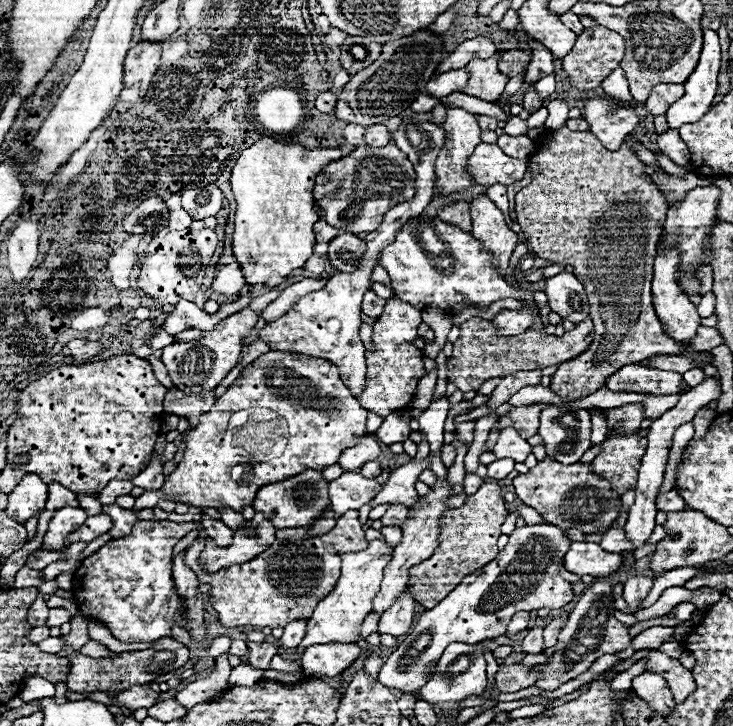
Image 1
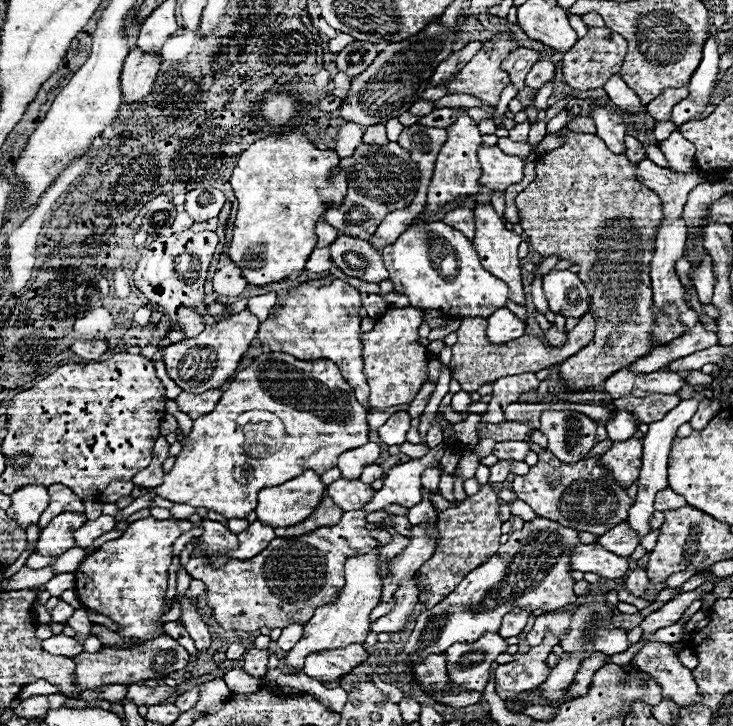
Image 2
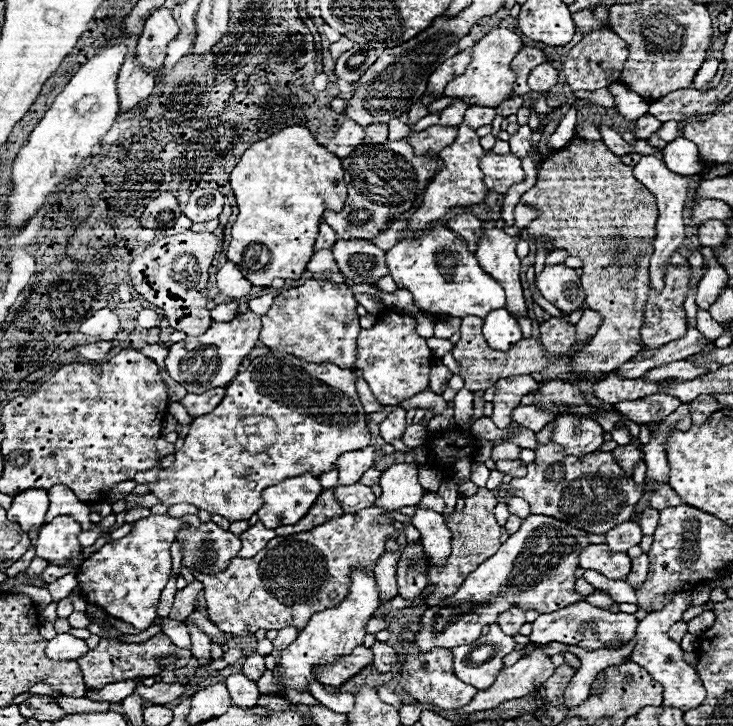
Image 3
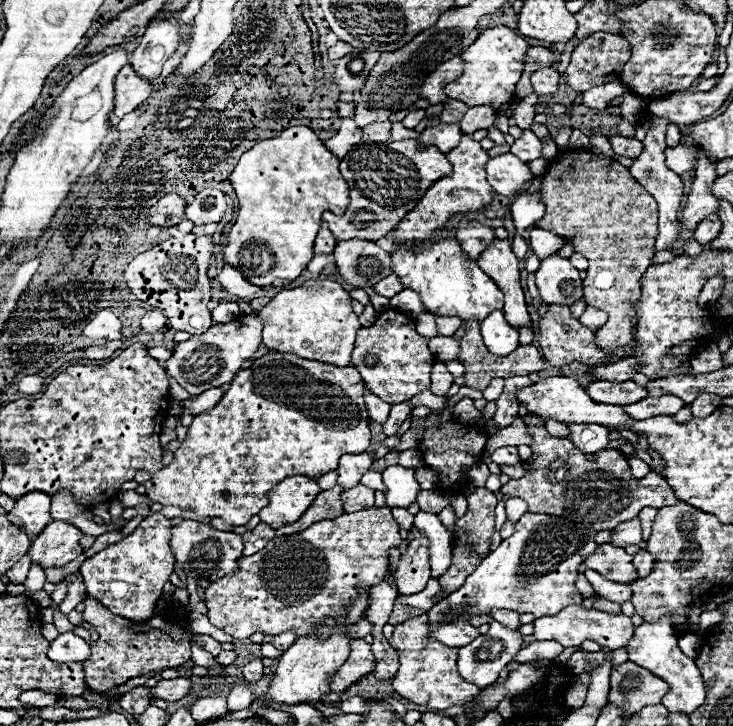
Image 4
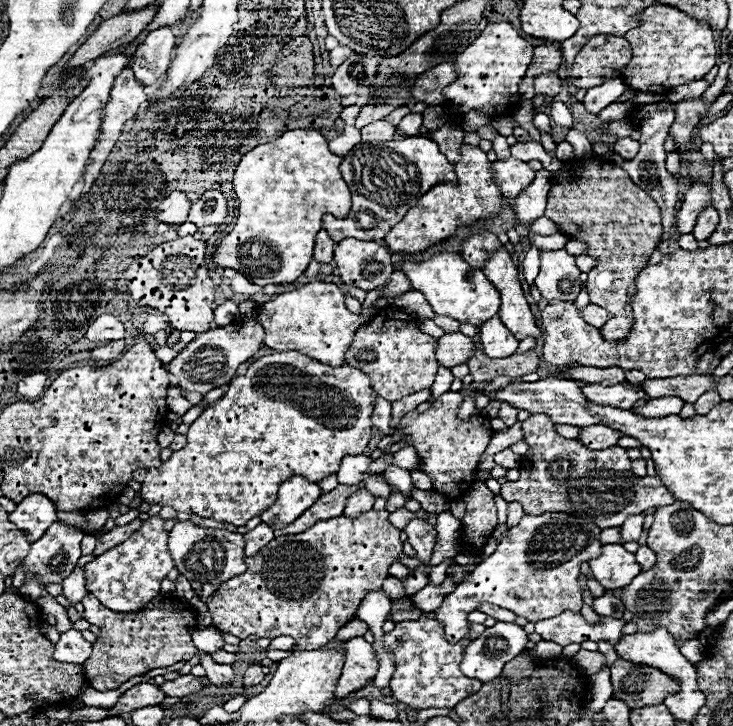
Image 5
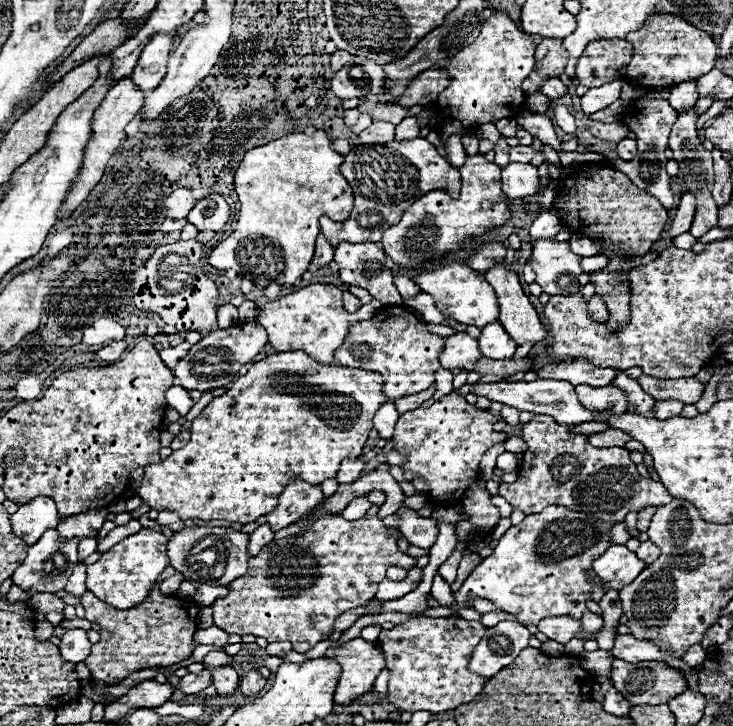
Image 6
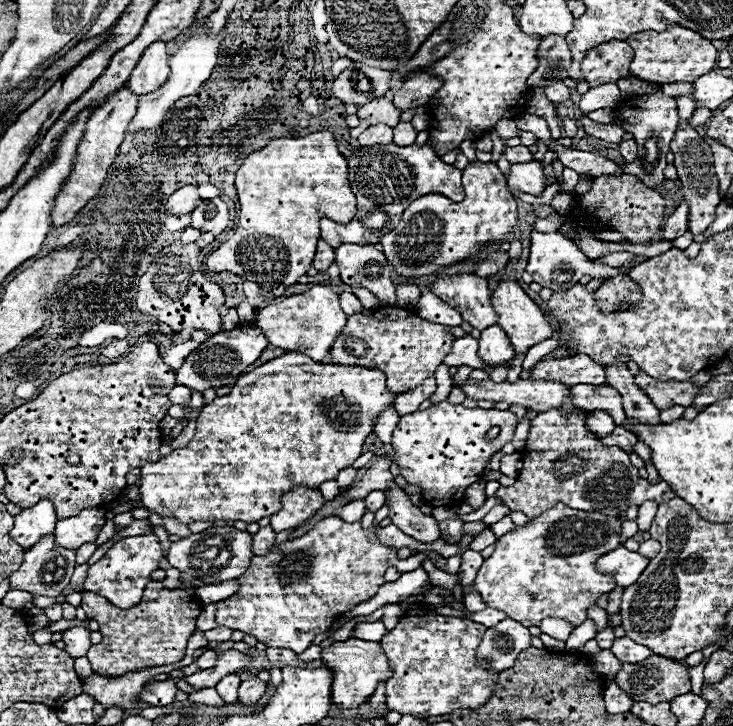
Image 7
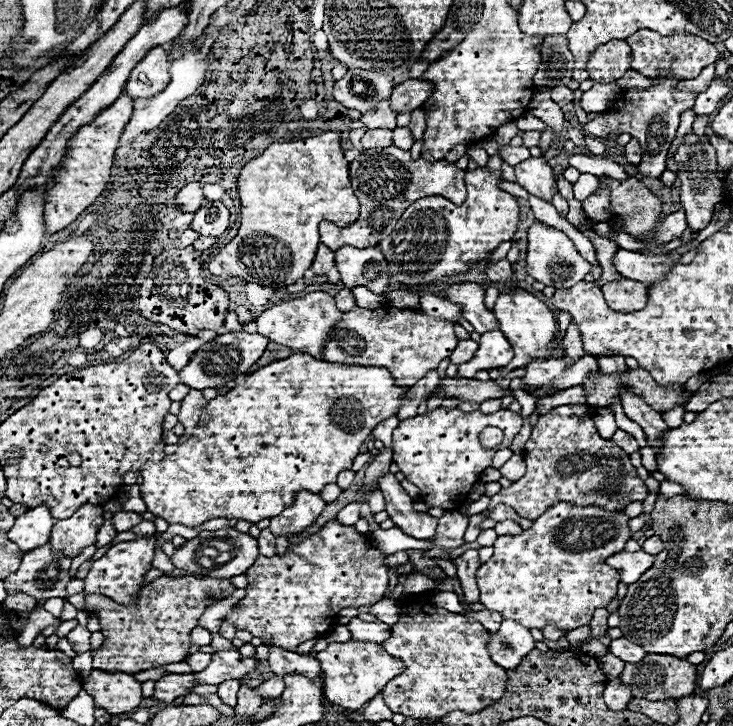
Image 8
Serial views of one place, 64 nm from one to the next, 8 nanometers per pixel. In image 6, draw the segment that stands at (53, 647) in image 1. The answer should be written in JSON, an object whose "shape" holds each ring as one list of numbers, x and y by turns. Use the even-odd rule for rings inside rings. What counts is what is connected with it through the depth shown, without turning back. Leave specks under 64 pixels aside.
{"shape":[[72,628,72,630,66,630,66,634,60,638,58,648,60,648,60,656,64,660,70,660,70,662,78,664,78,662,84,662,86,656,90,654,92,642,88,640,86,630]]}

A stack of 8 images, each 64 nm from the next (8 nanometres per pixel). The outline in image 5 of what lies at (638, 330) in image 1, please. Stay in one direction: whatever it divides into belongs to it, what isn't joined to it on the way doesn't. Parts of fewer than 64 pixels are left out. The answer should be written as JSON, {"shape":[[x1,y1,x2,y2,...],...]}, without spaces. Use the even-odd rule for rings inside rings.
{"shape":[[588,156,580,160,562,162,560,170,550,178,548,206,544,216,550,218,562,234,586,244,586,254,596,260,596,266,588,272,588,280,584,286,588,288,590,302,606,308,612,314,612,318,600,328,600,334,608,342,626,340,634,324,630,300,636,294,636,276,640,274,640,270,648,266,648,258,656,250,662,234,658,204,652,200,652,196,642,192,642,188,638,188,620,166,616,166,614,162,602,160,598,156]]}

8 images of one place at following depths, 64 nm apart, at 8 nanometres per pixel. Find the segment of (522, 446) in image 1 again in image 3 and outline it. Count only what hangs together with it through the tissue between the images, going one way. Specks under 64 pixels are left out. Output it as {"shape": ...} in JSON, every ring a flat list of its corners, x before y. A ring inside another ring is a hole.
{"shape":[[502,442,502,444,496,444,494,450,492,450,492,460,498,462,498,460,518,460,520,456,520,446,514,444,514,442]]}

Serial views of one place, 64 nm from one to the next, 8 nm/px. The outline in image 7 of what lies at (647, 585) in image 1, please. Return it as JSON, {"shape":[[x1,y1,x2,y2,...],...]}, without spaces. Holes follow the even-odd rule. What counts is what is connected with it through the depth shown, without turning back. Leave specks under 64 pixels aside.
{"shape":[[646,540,646,542,642,542,642,544,640,544,638,552,640,552,642,556,646,556,648,560,652,560,652,558,660,552,660,544,658,544,656,540]]}

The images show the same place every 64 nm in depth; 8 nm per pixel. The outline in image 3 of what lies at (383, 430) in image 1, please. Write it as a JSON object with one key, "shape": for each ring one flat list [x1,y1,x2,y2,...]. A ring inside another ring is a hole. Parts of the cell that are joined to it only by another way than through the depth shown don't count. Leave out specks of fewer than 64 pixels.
{"shape":[[398,408,394,410,382,424,380,424,380,436,390,444,392,440,400,440,406,430,406,410]]}

